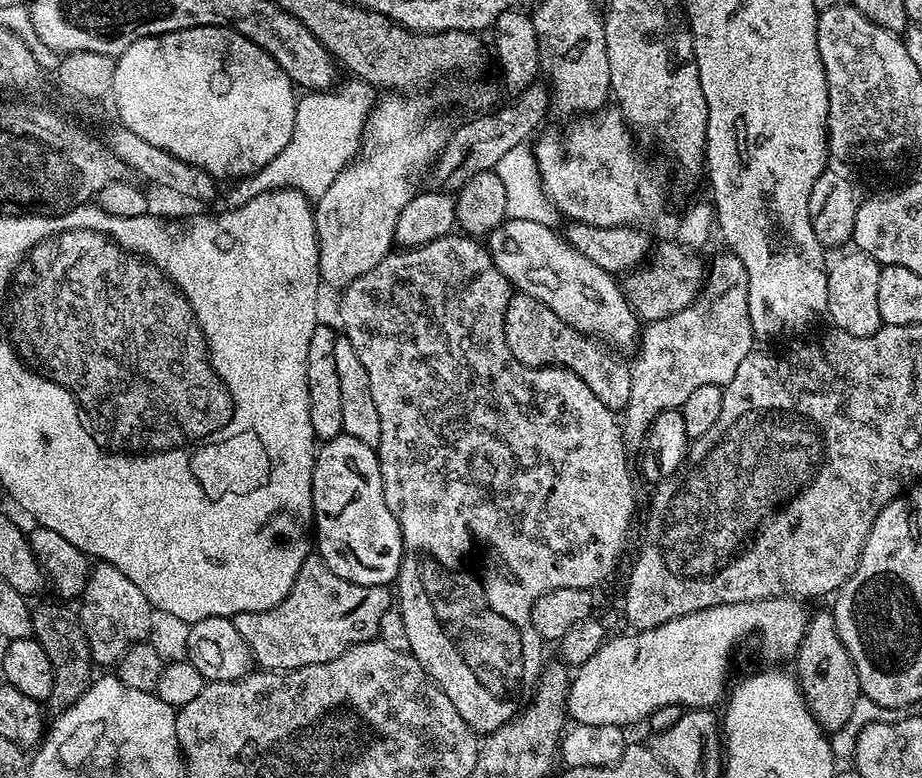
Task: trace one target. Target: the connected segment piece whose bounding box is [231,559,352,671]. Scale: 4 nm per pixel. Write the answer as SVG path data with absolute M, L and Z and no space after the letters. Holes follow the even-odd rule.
M304 559L299 578L278 606L264 611L243 611L231 617L261 669L292 671L302 666L318 665L338 658L351 648L348 644L348 616L352 616L352 612L348 612L344 604L352 604L352 600L344 600L344 588L320 588L320 584L332 584L332 580L336 580L336 584L349 582L334 574L324 559L316 564L316 568L308 568L308 561ZM320 572L324 572L324 576L320 576Z

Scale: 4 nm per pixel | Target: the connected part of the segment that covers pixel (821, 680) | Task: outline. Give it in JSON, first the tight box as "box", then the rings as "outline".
{"box":[794,611,862,734],"outline":[[[813,611],[809,615],[808,625],[804,627],[804,637],[800,649],[796,651],[794,663],[796,663],[794,675],[800,685],[800,692],[820,727],[825,732],[833,734],[845,726],[862,693],[858,682],[858,670],[854,670],[854,662],[846,646],[842,646],[842,638],[838,638],[836,622],[831,611]]]}

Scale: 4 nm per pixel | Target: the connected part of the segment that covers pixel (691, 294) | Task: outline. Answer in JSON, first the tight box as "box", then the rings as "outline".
{"box":[623,238,706,322],"outline":[[[669,238],[665,244],[660,244],[657,248],[655,245],[646,262],[639,268],[631,269],[623,277],[624,296],[641,321],[651,322],[670,318],[670,314],[686,310],[686,306],[700,295],[704,287],[706,264],[696,256],[699,255],[695,251],[686,250],[685,245]]]}

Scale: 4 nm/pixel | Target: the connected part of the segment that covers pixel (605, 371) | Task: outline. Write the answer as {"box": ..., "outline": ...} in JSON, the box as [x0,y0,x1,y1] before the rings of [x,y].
{"box":[504,294,632,414],"outline":[[[523,294],[513,295],[512,301],[506,306],[504,329],[506,330],[506,346],[510,346],[510,354],[514,354],[514,358],[518,358],[518,362],[531,368],[570,370],[574,374],[578,374],[578,378],[582,378],[582,382],[586,382],[586,386],[590,386],[590,390],[594,392],[594,398],[598,402],[602,402],[602,406],[606,406],[617,414],[623,413],[627,408],[630,402],[630,382],[632,381],[629,361],[627,359],[624,361],[620,357],[623,355],[617,354],[609,345],[597,340],[596,337],[574,330],[574,326],[562,322],[562,318],[558,318],[558,314],[554,314],[554,310],[550,310],[550,306],[538,302],[538,298],[530,298]]]}

